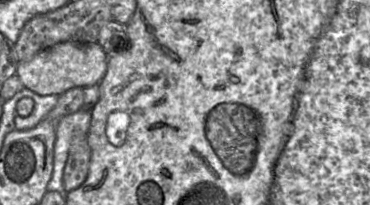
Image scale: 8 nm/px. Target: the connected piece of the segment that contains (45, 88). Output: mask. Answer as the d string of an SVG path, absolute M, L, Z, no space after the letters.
M65 41L35 54L27 61L17 64L16 75L25 88L38 95L61 95L74 87L86 88L99 84L107 68L107 54L97 43Z

